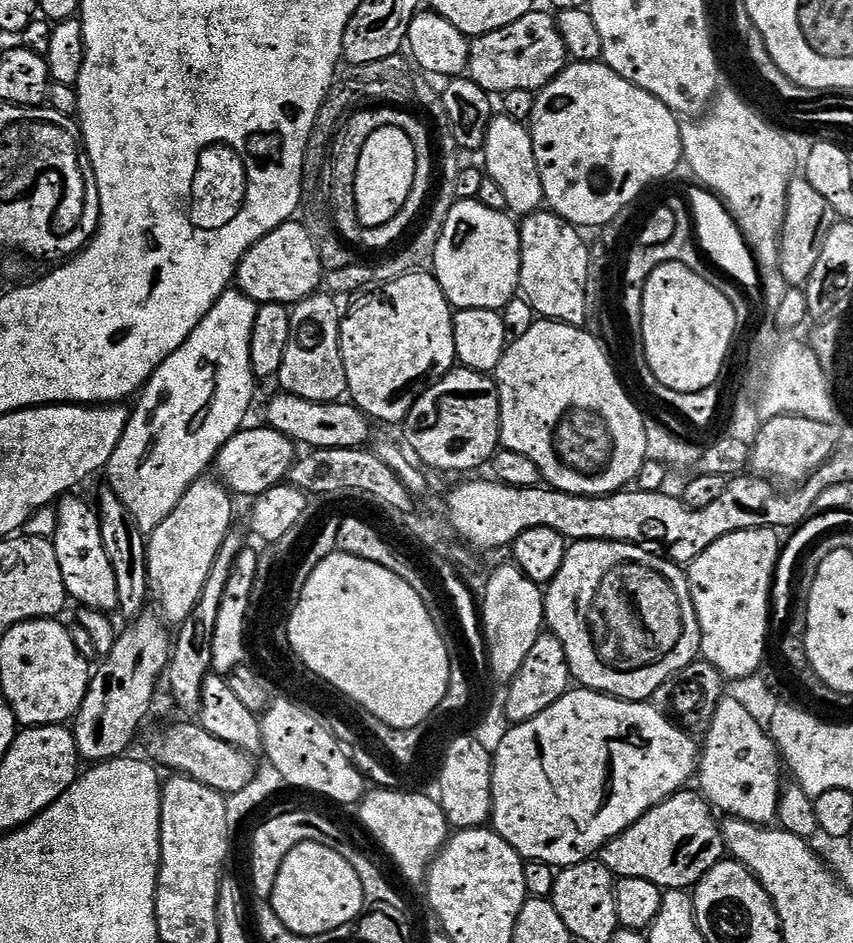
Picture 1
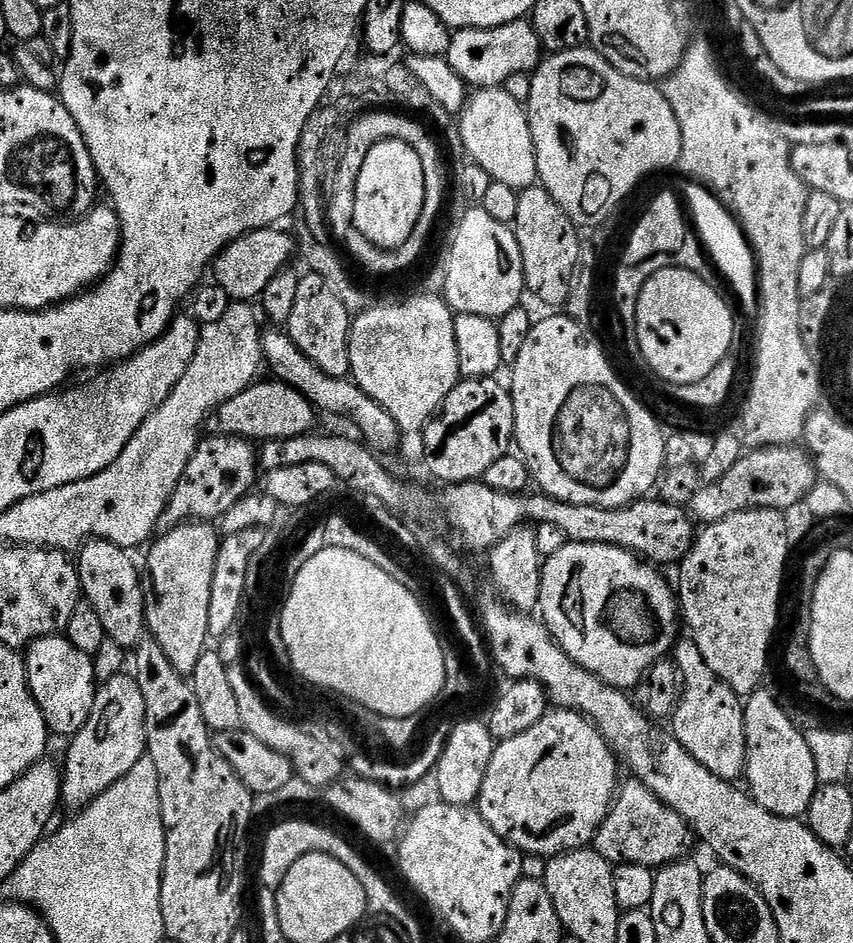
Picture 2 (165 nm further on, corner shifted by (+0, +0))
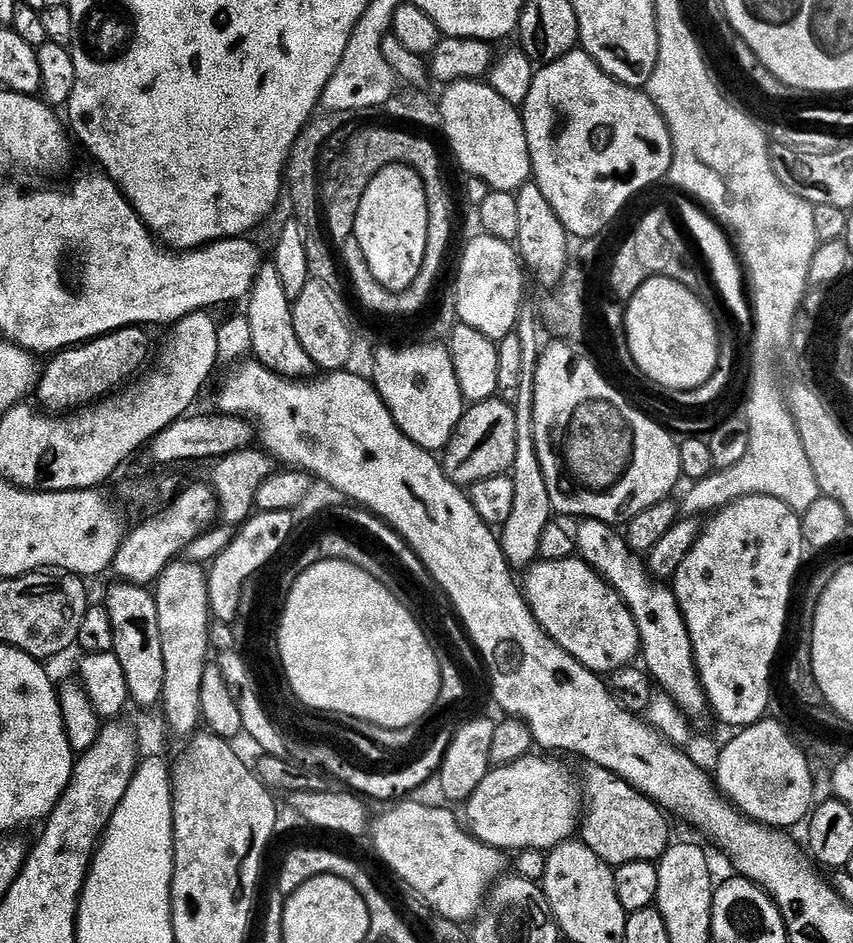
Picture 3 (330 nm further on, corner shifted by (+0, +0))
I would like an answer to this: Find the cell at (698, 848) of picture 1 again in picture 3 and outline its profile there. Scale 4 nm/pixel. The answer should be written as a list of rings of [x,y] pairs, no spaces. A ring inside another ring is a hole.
[[[587,762],[579,766],[580,792],[584,795],[578,816],[579,839],[590,846],[598,858],[613,866],[634,860],[659,860],[670,843],[668,824],[660,805],[602,766]]]

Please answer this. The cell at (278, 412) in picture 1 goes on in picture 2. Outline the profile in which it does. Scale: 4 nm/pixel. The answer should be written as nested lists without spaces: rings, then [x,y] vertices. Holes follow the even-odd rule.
[[[254,382],[242,394],[221,404],[214,413],[214,421],[221,433],[249,442],[265,442],[307,436],[313,431],[318,412],[298,390],[281,382]]]

